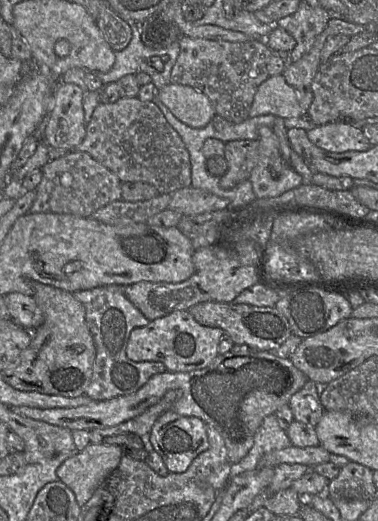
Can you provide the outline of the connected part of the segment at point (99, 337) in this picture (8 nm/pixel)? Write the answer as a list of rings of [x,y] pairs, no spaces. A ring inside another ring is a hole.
[[[111,284],[73,292],[85,307],[86,323],[96,347],[92,377],[85,390],[85,394],[93,400],[132,394],[151,376],[166,371],[161,362],[136,362],[127,357],[126,347],[131,330],[148,324],[150,320],[125,296],[123,286]]]

